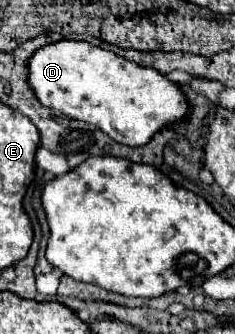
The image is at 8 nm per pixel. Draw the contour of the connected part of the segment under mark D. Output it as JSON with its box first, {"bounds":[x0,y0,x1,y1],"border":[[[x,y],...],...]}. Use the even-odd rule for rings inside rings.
{"bounds":[28,41,188,145],"border":[[[56,41],[28,59],[28,85],[48,109],[92,123],[122,145],[146,145],[152,135],[188,113],[178,85],[152,67],[142,67],[86,41]]]}

